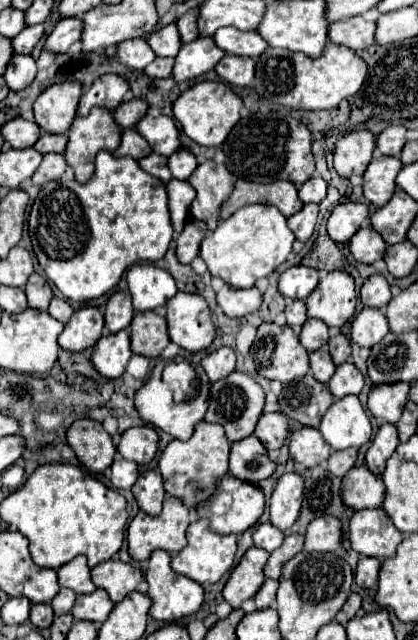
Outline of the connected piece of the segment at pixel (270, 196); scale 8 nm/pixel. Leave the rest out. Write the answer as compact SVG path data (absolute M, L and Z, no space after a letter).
M238 180L232 196L220 208L220 220L226 220L238 208L246 204L272 204L288 218L296 214L304 204L298 198L296 186L288 180L276 180L272 184L256 184L250 180Z

